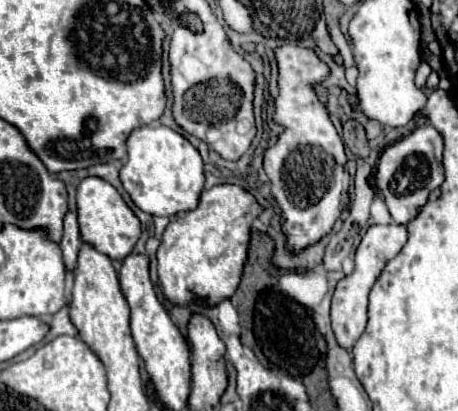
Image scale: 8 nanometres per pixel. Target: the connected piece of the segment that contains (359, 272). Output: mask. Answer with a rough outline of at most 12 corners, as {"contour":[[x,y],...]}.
{"contour":[[371,225],[355,269],[331,299],[333,333],[351,349],[367,325],[367,295],[403,249],[403,225]]}

